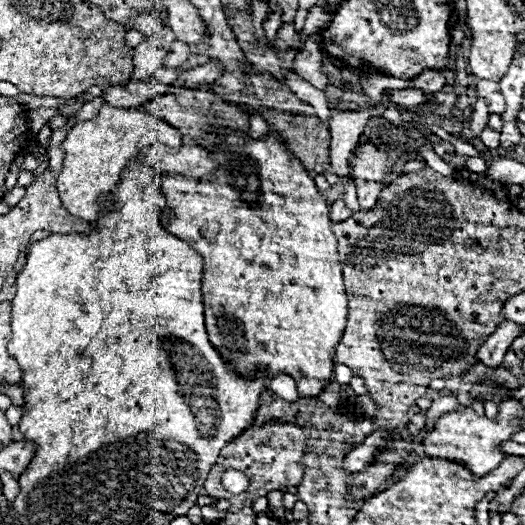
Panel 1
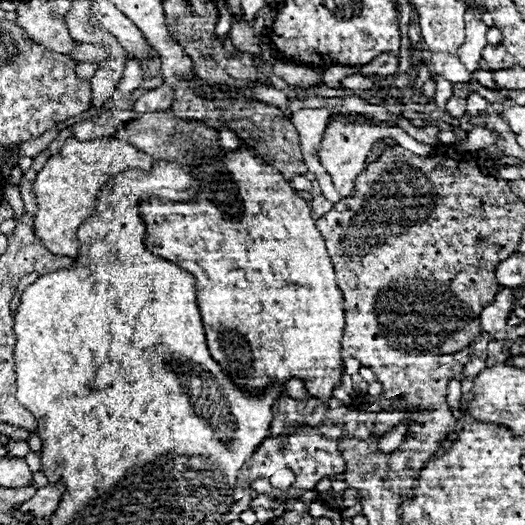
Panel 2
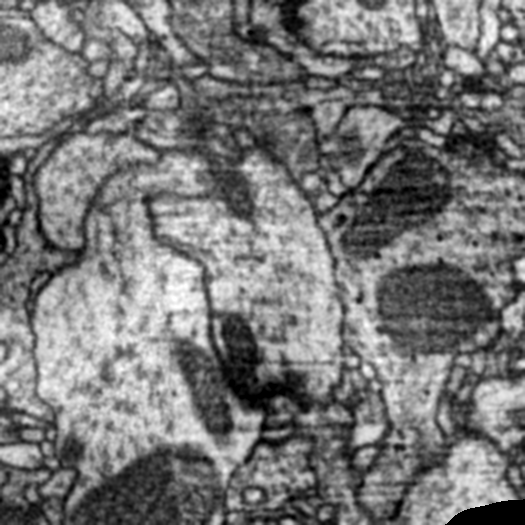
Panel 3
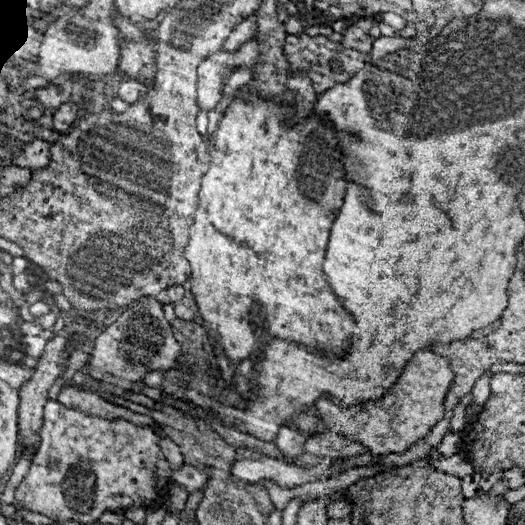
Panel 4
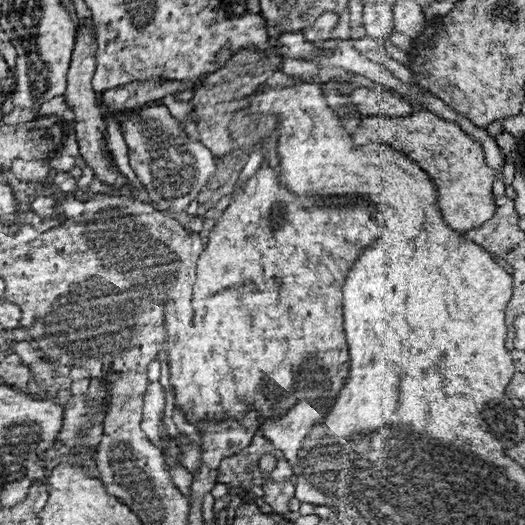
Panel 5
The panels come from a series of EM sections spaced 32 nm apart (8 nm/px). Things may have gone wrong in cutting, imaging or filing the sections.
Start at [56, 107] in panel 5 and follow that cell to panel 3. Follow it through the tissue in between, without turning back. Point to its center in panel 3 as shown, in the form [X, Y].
[466, 63]

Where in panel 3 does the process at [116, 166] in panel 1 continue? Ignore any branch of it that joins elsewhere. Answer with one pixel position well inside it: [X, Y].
[65, 184]

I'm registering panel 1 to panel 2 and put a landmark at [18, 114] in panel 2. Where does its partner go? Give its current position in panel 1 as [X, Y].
[58, 70]

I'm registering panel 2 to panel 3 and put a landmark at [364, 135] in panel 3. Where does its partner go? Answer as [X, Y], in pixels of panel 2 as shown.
[348, 144]

